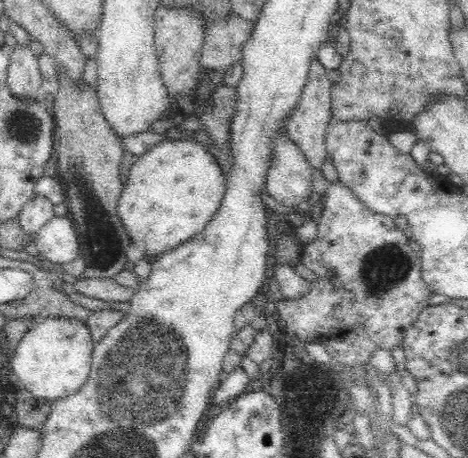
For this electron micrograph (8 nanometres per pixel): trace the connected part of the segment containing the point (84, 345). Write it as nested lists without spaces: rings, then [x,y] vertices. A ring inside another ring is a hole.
[[[66,317],[47,318],[34,323],[23,334],[14,355],[11,372],[28,392],[51,403],[78,392],[88,378],[95,348],[85,321]]]

